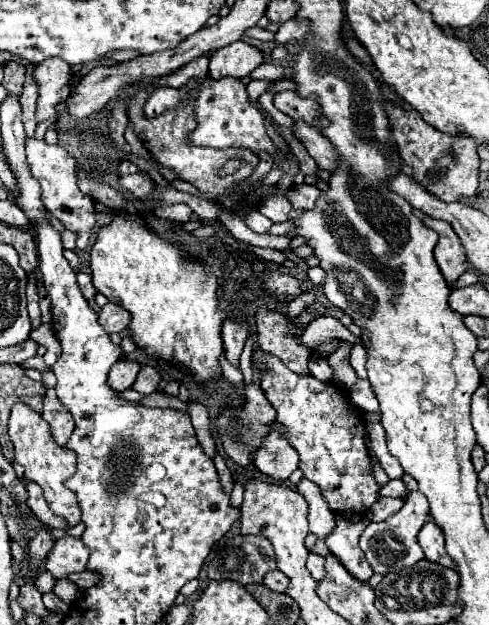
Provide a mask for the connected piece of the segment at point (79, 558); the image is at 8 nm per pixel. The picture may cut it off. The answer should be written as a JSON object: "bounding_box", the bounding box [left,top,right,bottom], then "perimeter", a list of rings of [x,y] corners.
{"bounding_box":[46,536,88,578],"perimeter":[[[64,536],[52,546],[46,558],[46,570],[54,578],[66,578],[72,572],[82,572],[86,562],[88,562],[88,550],[80,542],[80,538]]]}

